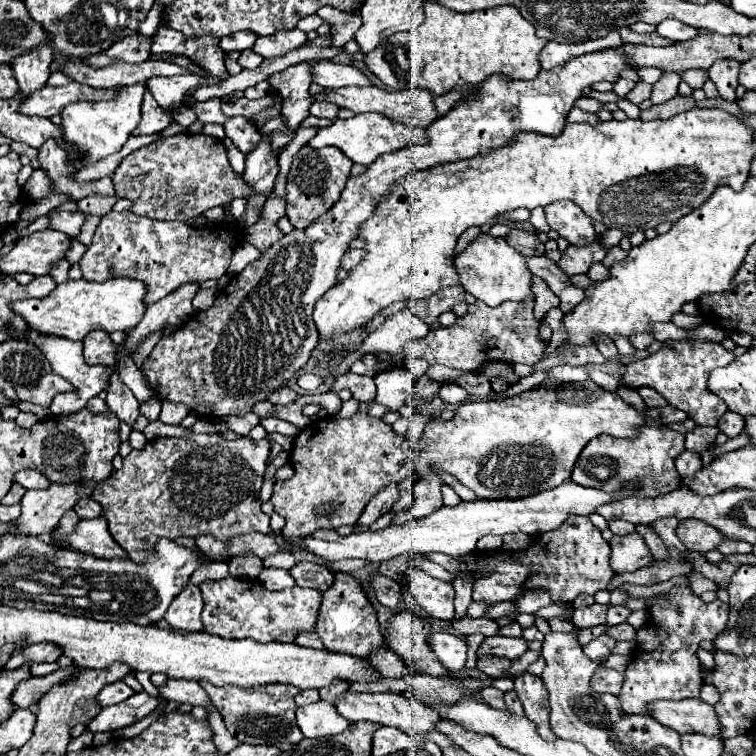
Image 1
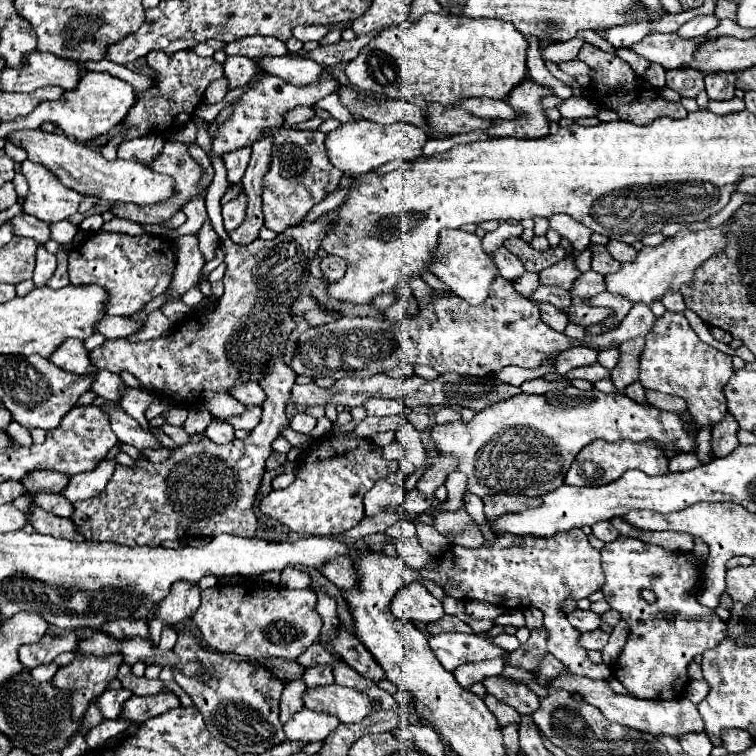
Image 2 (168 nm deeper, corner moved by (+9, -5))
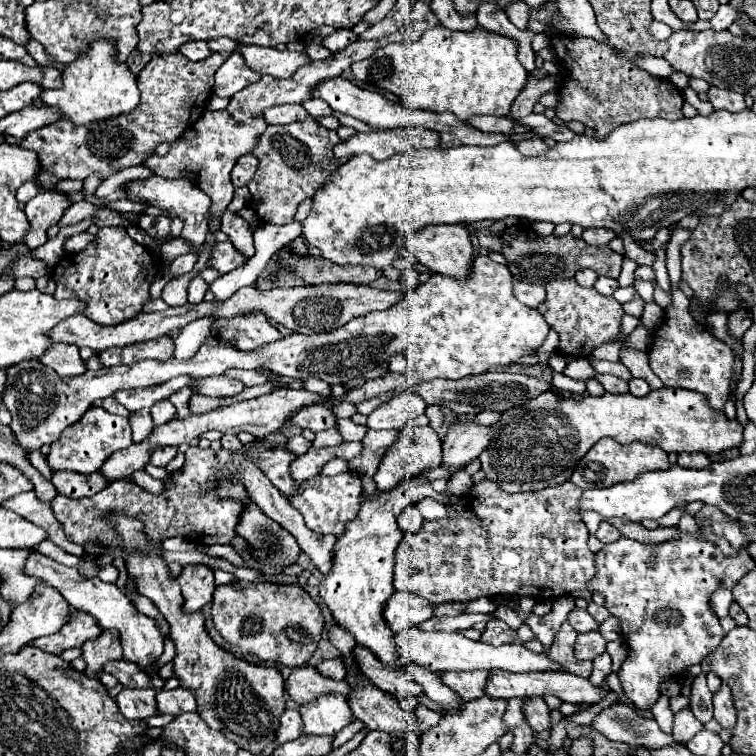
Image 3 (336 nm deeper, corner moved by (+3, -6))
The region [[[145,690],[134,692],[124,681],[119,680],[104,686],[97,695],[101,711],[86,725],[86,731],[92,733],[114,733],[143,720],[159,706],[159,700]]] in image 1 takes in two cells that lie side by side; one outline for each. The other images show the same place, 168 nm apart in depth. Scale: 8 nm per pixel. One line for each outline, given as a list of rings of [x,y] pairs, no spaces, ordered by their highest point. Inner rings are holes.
[[[119,680],[108,686],[104,686],[97,695],[97,701],[101,707],[114,706],[120,704],[123,700],[136,694],[133,688],[130,688],[124,681]]]
[[[145,690],[136,692],[130,698],[114,706],[102,707],[96,718],[86,725],[86,731],[92,733],[114,733],[143,720],[159,706],[159,700]]]

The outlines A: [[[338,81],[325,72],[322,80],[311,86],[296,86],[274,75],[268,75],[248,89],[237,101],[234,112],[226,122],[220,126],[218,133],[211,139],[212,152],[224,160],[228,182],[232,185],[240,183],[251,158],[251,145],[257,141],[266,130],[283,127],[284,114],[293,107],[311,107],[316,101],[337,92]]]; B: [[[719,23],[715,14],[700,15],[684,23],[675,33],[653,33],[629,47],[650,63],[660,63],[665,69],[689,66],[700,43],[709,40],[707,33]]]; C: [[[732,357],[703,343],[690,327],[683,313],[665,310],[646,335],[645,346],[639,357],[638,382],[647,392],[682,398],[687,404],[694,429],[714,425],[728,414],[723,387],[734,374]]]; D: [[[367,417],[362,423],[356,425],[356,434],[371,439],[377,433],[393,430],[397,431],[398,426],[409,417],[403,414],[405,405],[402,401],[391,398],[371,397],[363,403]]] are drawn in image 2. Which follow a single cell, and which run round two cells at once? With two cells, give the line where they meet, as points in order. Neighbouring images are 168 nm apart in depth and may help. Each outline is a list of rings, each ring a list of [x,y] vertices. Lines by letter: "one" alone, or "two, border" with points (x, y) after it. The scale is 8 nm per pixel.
A: two, border (250, 146), (235, 148), (221, 156)
B: two, border (674, 33), (683, 38), (697, 37), (701, 34), (706, 36)
C: one
D: two, border (402, 414), (382, 417), (367, 416)

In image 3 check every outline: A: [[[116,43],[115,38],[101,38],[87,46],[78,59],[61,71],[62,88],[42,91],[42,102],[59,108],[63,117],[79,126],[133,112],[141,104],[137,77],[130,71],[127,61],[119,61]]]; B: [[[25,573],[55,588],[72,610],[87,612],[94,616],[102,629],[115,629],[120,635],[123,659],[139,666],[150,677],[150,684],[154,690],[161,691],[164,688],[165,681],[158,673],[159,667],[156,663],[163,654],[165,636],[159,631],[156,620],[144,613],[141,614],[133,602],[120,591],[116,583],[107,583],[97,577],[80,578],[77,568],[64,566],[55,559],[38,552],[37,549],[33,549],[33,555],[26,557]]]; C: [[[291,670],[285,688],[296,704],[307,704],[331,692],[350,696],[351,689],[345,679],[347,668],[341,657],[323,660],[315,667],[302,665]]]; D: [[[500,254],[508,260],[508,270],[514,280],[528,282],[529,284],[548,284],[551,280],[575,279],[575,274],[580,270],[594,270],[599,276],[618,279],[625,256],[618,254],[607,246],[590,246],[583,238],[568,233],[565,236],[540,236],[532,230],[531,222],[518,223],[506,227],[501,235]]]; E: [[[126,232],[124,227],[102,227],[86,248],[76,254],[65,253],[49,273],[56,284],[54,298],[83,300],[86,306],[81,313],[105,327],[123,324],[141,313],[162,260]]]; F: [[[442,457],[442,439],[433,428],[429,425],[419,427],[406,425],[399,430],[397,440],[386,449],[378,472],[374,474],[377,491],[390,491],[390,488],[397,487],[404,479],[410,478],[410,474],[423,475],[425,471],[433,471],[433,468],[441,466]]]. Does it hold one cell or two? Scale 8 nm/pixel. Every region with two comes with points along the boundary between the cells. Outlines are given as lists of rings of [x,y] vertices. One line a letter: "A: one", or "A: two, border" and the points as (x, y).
A: one
B: one
C: two, border (315, 667), (319, 673), (332, 679), (344, 679)
D: one
E: one
F: one

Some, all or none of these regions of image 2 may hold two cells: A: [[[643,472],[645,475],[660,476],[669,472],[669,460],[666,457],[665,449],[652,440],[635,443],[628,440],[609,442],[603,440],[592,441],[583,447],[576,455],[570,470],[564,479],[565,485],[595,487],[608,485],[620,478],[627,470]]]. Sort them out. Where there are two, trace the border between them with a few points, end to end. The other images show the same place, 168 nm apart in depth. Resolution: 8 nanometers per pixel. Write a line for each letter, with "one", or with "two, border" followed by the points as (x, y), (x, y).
A: one

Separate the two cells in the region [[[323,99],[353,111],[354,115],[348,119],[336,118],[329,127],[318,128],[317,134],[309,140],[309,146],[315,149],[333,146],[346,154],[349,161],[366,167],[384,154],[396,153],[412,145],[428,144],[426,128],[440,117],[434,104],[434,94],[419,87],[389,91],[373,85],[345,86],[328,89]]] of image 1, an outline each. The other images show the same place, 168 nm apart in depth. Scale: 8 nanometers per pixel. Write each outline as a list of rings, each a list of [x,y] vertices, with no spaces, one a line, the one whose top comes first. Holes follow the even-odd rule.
[[[345,86],[344,88],[328,89],[323,95],[324,101],[333,102],[340,108],[359,113],[383,114],[389,120],[404,122],[413,126],[427,128],[437,121],[439,114],[434,104],[434,94],[424,88],[409,88],[403,91],[389,91],[377,86]]]
[[[359,113],[348,119],[336,118],[329,127],[318,128],[317,134],[308,143],[315,149],[325,146],[338,148],[349,161],[368,167],[384,154],[396,153],[412,145],[428,144],[429,135],[425,128],[389,120],[383,114]]]

